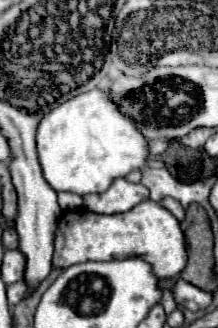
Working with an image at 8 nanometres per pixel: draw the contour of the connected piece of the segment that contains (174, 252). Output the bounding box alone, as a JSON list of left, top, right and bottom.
[52,201,186,279]

